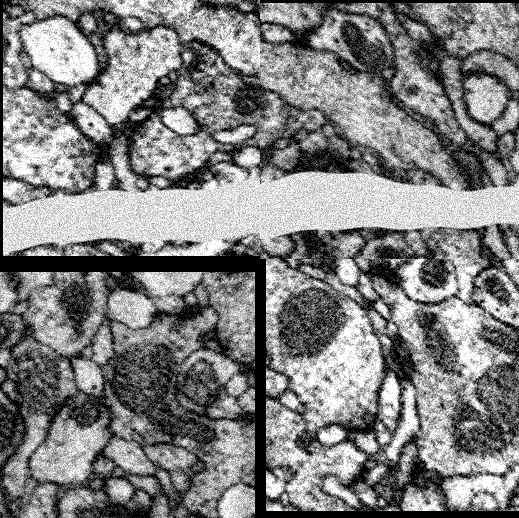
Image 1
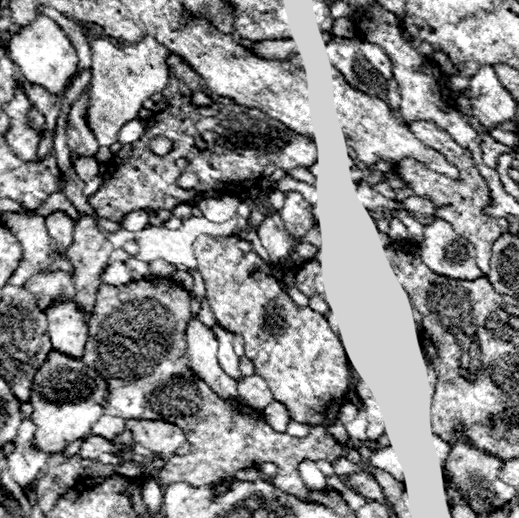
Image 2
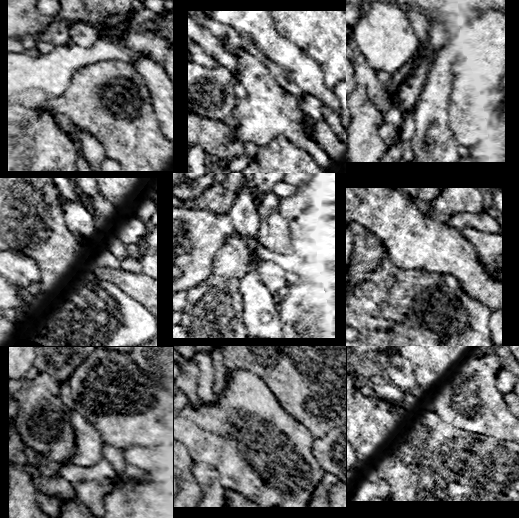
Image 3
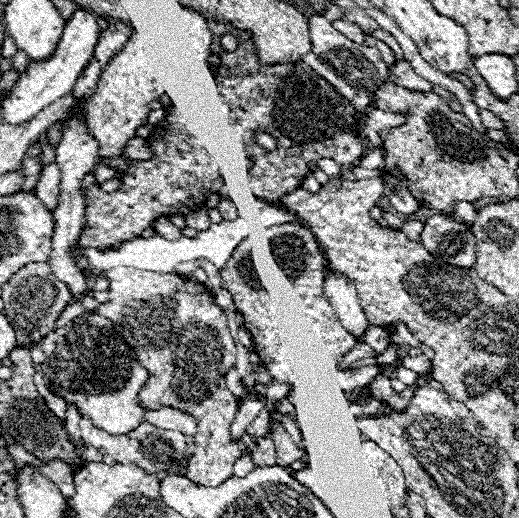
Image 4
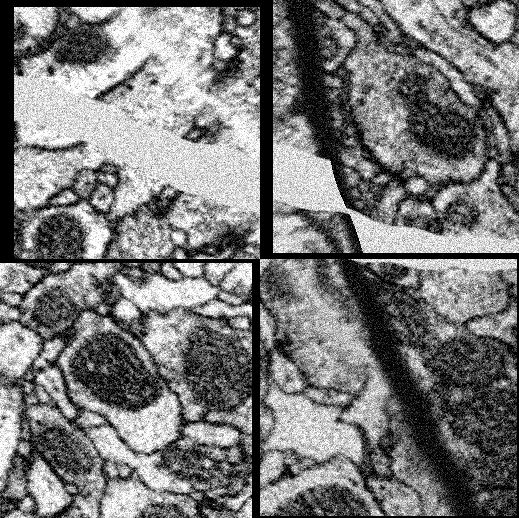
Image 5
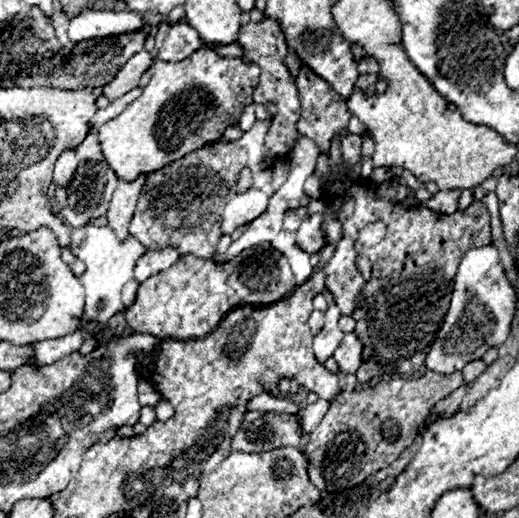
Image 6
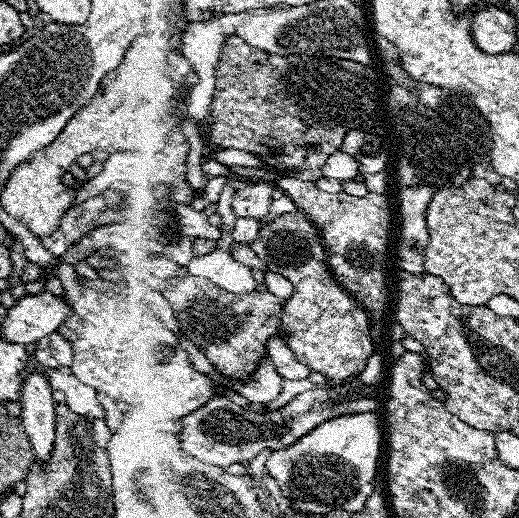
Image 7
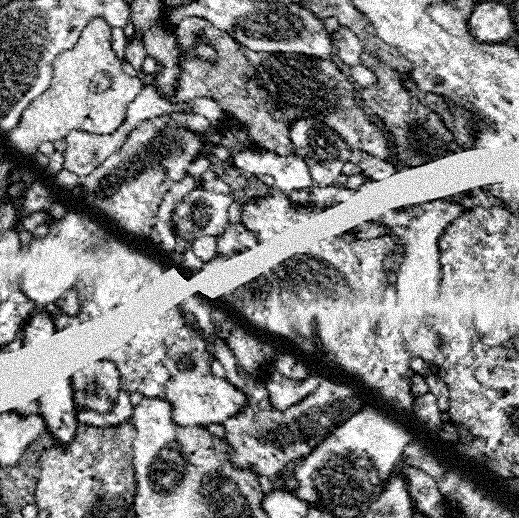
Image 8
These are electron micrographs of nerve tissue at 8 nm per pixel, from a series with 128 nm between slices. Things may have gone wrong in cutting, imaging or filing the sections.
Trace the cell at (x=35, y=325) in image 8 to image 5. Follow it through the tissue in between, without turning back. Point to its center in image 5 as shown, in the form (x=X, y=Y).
(x=47, y=489)

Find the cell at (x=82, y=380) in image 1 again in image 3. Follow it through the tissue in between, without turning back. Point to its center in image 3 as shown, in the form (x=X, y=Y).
(x=260, y=311)

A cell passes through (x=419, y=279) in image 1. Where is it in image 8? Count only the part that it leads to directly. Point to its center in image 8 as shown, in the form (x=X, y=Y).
(x=418, y=279)

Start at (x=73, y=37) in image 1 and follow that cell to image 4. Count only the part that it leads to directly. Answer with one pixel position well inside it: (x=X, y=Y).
(x=37, y=26)

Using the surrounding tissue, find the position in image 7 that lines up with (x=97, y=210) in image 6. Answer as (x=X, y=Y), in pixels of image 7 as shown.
(x=233, y=416)

